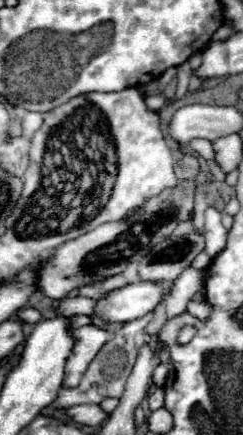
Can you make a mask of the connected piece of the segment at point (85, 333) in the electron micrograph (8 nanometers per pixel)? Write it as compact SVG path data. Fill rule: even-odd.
M83 326L83 328L71 330L71 334L75 338L75 346L73 346L73 350L67 358L67 366L65 366L65 380L63 380L65 388L75 388L79 384L81 376L85 374L85 370L91 364L91 360L95 358L95 354L111 338L109 332L105 332L97 326Z

